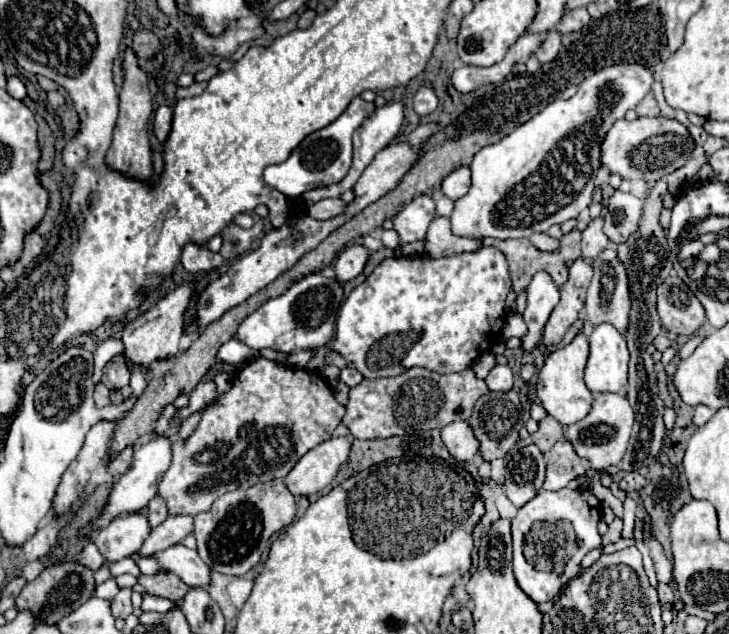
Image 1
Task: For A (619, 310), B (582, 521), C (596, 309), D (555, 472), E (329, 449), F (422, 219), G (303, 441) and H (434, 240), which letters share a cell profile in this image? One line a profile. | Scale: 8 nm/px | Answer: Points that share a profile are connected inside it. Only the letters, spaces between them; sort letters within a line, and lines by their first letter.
A C
B
D
E
F
G
H

